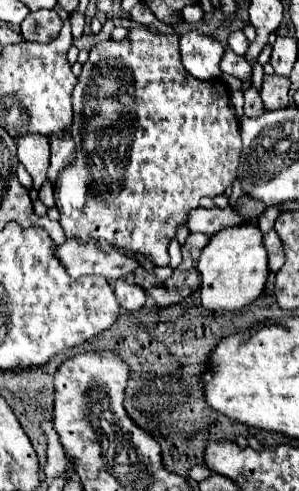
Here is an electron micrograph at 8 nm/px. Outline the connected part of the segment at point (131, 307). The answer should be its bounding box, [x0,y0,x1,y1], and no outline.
[113,278,145,312]

